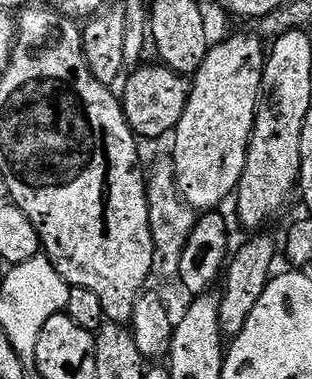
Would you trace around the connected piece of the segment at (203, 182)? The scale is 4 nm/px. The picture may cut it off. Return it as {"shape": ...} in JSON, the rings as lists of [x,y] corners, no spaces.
{"shape":[[[228,37],[224,42],[213,46],[209,50],[208,55],[204,59],[204,63],[198,68],[194,74],[194,78],[190,83],[190,94],[188,96],[188,104],[186,105],[184,116],[174,130],[176,136],[176,157],[174,156],[176,187],[179,191],[179,198],[183,200],[193,211],[197,213],[212,213],[216,206],[223,201],[224,198],[231,196],[236,190],[236,186],[240,183],[242,177],[242,169],[246,161],[246,153],[248,152],[248,138],[252,136],[252,126],[256,124],[256,112],[261,106],[260,86],[266,83],[266,51],[260,48],[260,43],[256,39],[233,39]]]}

